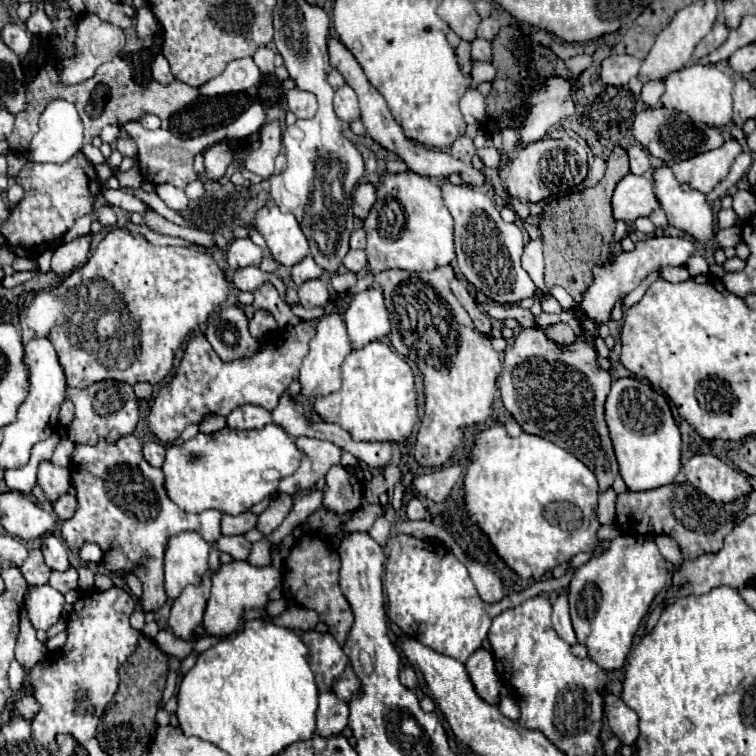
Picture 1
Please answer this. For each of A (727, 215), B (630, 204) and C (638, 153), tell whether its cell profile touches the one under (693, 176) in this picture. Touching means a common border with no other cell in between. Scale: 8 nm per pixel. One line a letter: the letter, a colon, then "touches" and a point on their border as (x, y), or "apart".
A: apart
B: apart
C: apart

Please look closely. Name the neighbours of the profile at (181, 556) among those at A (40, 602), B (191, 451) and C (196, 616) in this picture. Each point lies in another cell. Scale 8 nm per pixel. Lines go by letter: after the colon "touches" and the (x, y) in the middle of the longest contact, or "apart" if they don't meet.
A: apart
B: apart
C: touches (191, 584)

